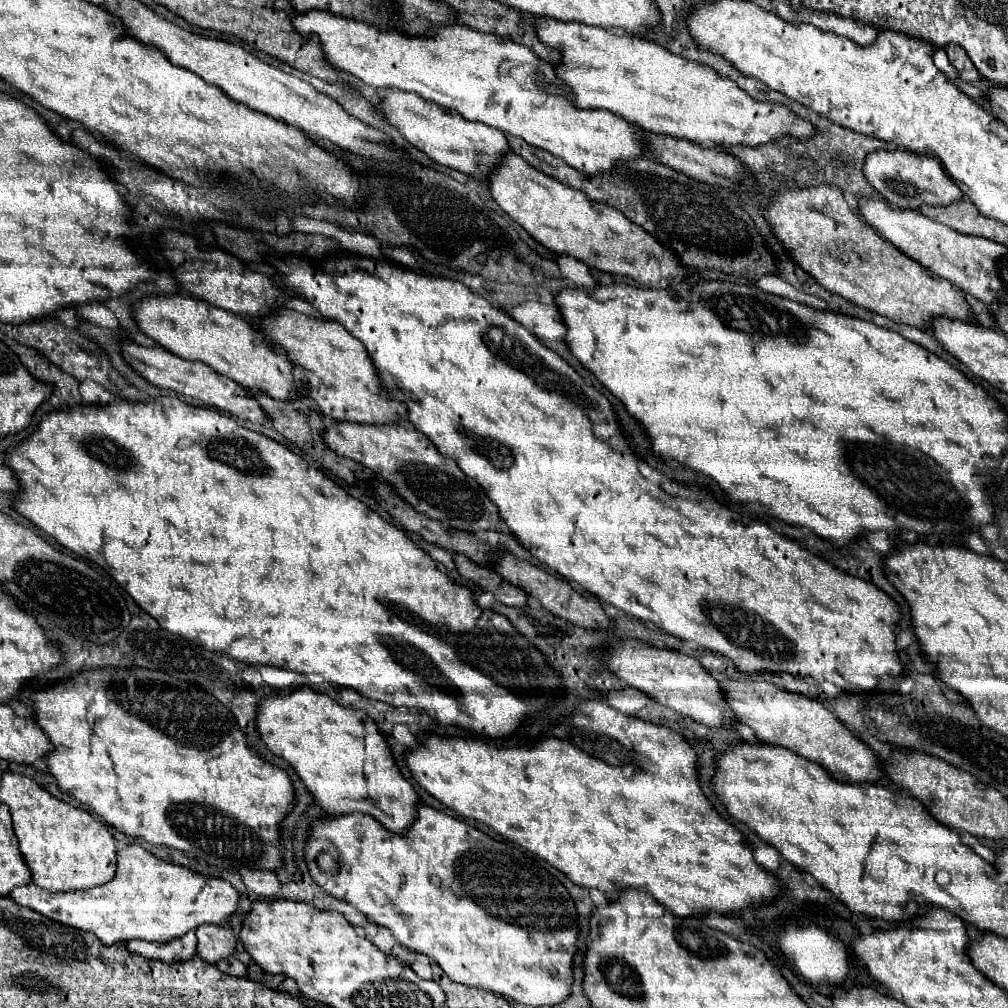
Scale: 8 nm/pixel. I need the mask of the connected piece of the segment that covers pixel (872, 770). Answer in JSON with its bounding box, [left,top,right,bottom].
[723,678,883,782]

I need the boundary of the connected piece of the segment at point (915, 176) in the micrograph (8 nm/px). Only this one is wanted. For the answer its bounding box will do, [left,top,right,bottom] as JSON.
[863,150,963,210]

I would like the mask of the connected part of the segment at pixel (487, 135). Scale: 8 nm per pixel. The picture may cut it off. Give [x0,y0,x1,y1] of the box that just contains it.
[375,88,509,176]

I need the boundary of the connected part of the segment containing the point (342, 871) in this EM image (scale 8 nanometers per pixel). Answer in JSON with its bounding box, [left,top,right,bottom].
[305,806,577,1006]

